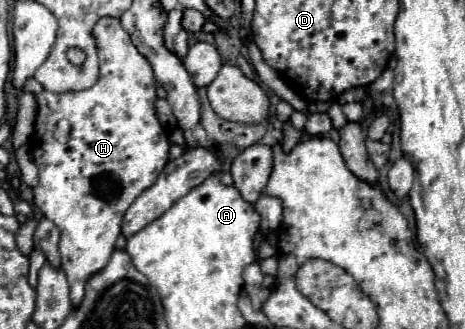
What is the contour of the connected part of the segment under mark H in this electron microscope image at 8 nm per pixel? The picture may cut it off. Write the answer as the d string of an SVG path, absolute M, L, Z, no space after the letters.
M101 17L95 23L93 37L101 61L99 81L91 89L77 93L41 91L35 95L37 119L33 133L33 161L39 167L39 185L33 189L33 203L61 231L61 269L67 275L73 305L81 303L85 281L107 265L121 233L125 211L157 181L169 161L169 137L155 115L157 83L149 61L137 51L115 17Z

